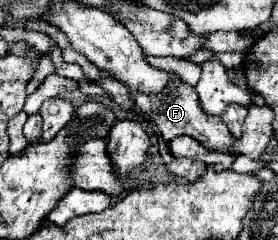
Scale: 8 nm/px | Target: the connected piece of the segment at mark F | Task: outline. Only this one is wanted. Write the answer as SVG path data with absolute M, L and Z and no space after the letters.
M173 81L171 89L165 89L165 93L159 95L145 95L145 93L133 93L133 101L137 103L137 107L149 115L149 121L153 121L161 133L163 139L171 141L175 137L181 135L189 135L193 139L197 139L201 145L205 145L207 149L215 149L221 153L229 153L235 145L235 137L229 133L229 129L225 127L225 123L219 117L205 117L205 113L201 113L199 105L197 105L197 93L195 87L187 85L185 81Z

